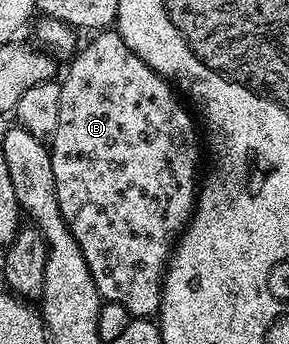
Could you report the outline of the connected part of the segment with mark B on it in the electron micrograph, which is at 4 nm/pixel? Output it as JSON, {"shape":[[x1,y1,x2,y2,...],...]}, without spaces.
{"shape":[[101,30,94,36,97,37,86,48,84,45,68,61,69,73,66,74,65,80,60,81,59,126,55,126,55,134,48,145,51,170,55,174,55,194,59,198,59,210,75,242,79,244,83,258,87,260,87,270,91,270,91,278,95,280,95,290,99,290,102,301,110,300,127,306,130,317,153,318,161,311,161,282,175,241,184,232,190,216,193,215,193,206,197,202,199,187,197,163,201,160,201,148,197,145,198,125,195,120,193,125,188,110,181,105,182,97,175,91,174,85,155,70,151,70,151,66,147,66,147,62,143,62,143,58,139,58,136,52,132,52,116,30]]}

